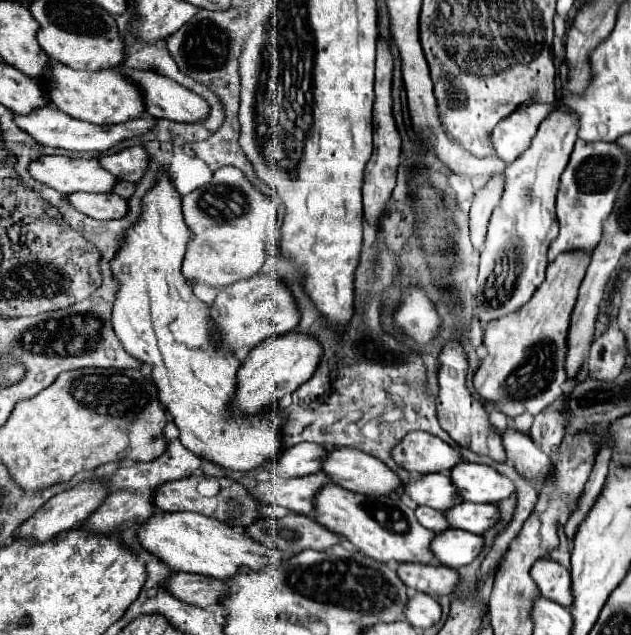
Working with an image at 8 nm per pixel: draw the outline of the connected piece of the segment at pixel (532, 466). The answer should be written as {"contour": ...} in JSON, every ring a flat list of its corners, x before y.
{"contour":[[510,428,500,430,500,434,504,438,508,460,514,462,516,470,524,478,544,480,546,474,552,470,552,458,546,456,526,434,520,434]]}

